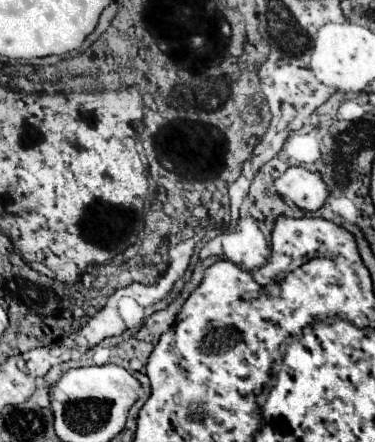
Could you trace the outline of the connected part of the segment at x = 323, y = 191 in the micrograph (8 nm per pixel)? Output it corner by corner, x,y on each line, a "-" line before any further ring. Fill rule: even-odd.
288,167
274,181
274,187
286,203
294,203
304,211
320,209
330,195
324,177
318,171
308,171
304,167

